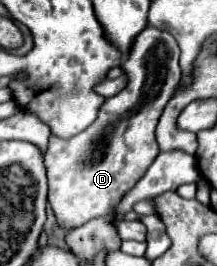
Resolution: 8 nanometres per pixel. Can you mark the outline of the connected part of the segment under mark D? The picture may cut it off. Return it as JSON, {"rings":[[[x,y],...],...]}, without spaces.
{"rings":[[[156,27],[144,29],[122,63],[128,85],[118,95],[104,99],[96,121],[82,133],[70,139],[50,135],[44,153],[48,205],[62,229],[74,229],[110,213],[156,159],[160,149],[154,139],[154,129],[180,83],[178,57],[178,43],[168,31]]]}

